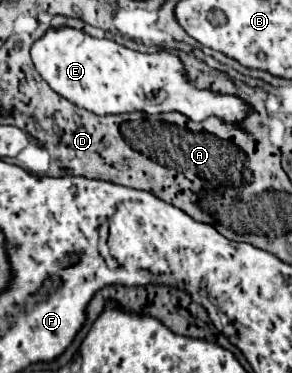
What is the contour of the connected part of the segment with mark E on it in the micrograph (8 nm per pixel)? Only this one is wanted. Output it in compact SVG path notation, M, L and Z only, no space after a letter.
M73 27L47 29L47 33L33 43L31 59L37 73L55 93L95 115L177 111L197 123L213 115L223 123L241 129L243 121L253 111L253 107L237 95L193 87L191 79L185 75L185 65L169 51L158 51L153 55L139 53L117 45L111 39L95 39Z

